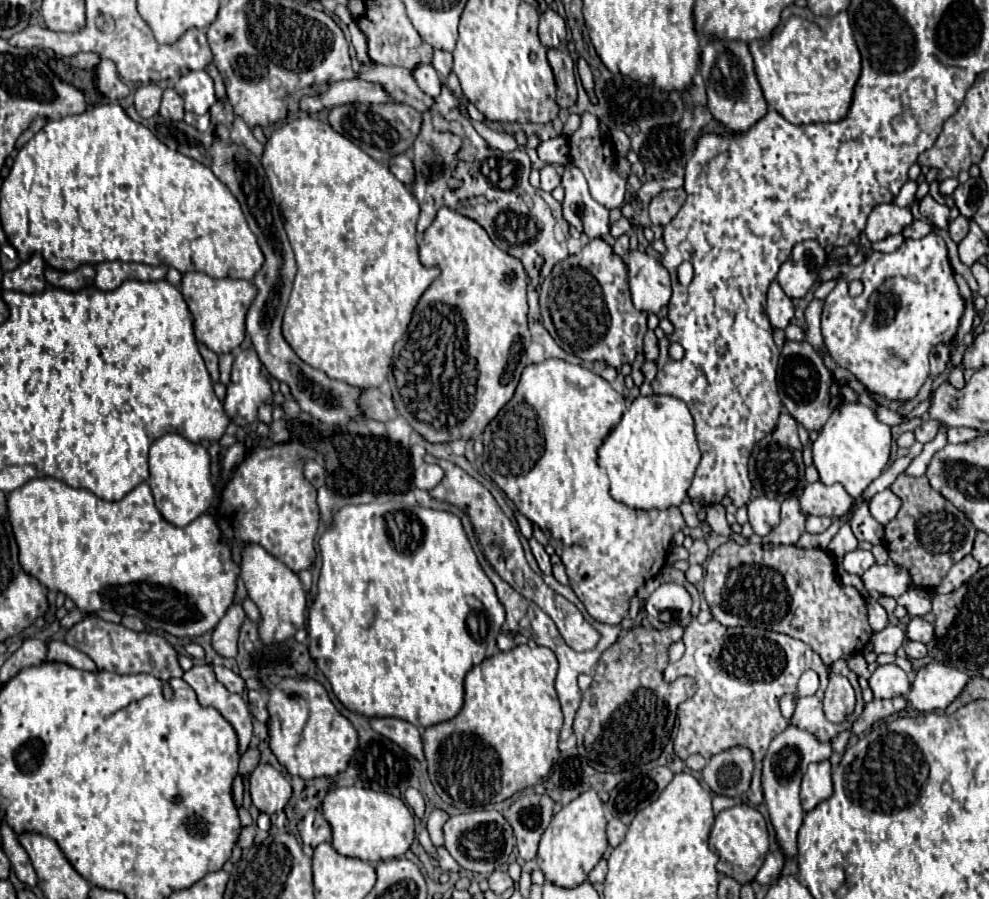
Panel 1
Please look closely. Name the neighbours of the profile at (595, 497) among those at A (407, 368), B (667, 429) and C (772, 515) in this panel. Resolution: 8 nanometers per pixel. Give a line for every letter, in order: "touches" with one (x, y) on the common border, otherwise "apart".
A: touches (505, 403)
B: touches (609, 479)
C: apart

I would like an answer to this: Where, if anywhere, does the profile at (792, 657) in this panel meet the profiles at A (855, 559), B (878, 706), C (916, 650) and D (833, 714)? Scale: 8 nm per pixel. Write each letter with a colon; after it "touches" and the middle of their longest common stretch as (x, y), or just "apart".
A: apart
B: touches (858, 717)
C: apart
D: touches (825, 691)

